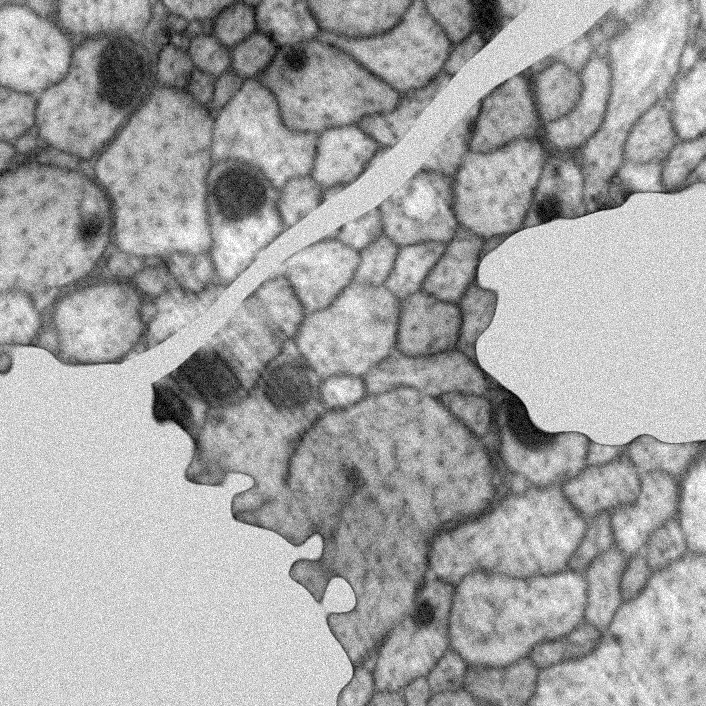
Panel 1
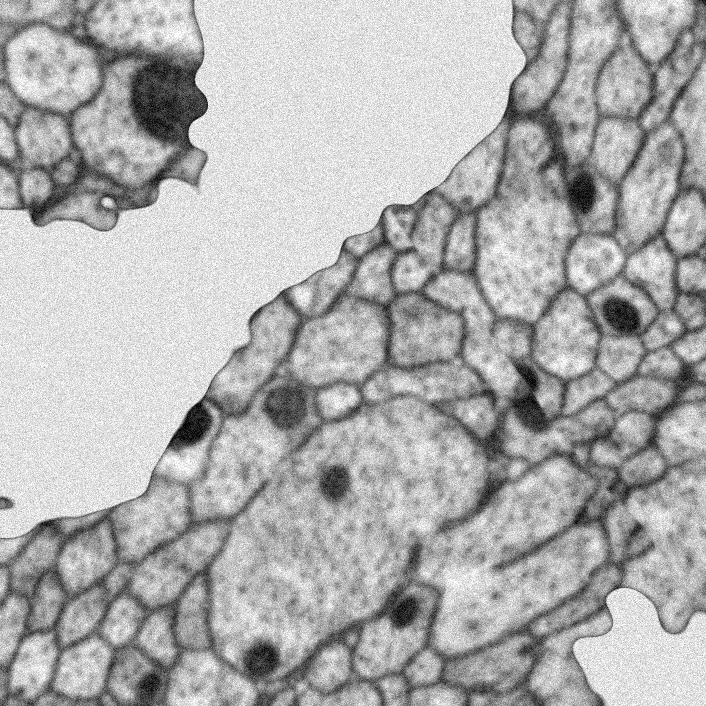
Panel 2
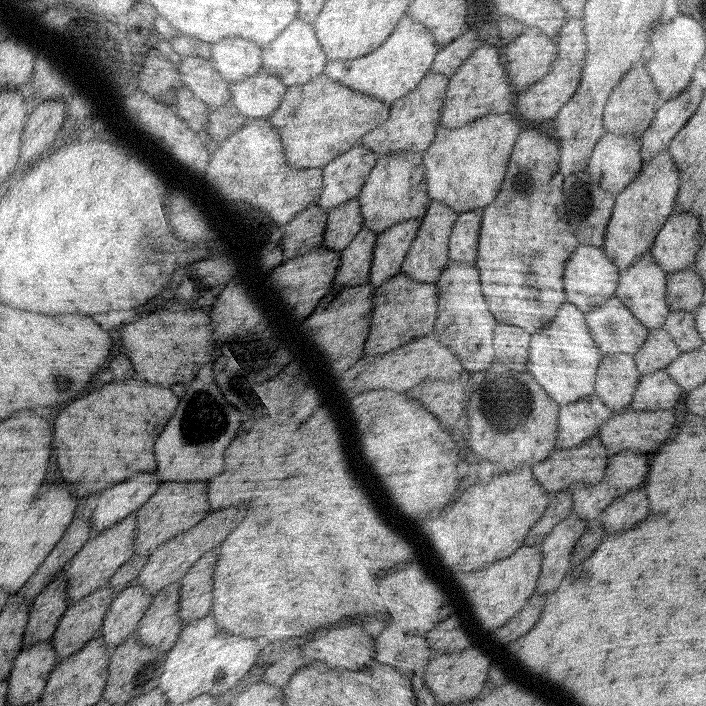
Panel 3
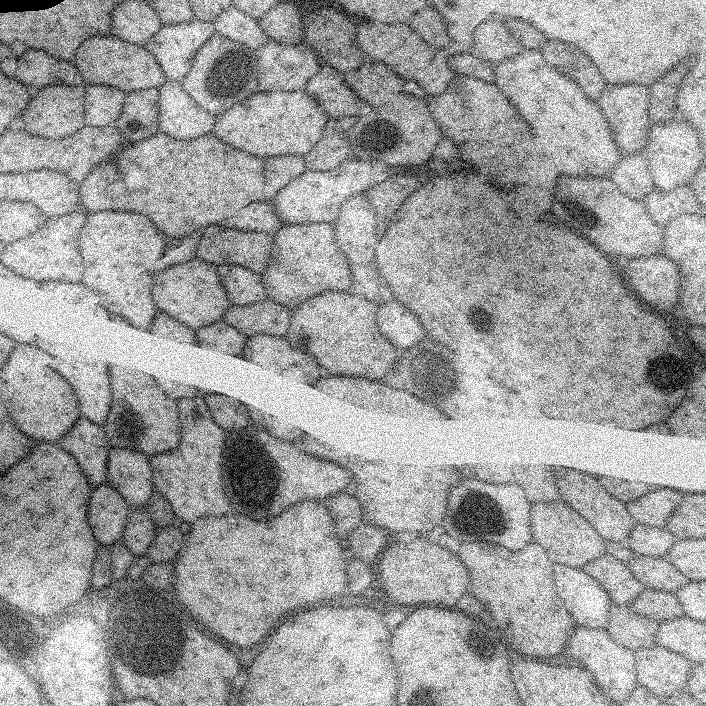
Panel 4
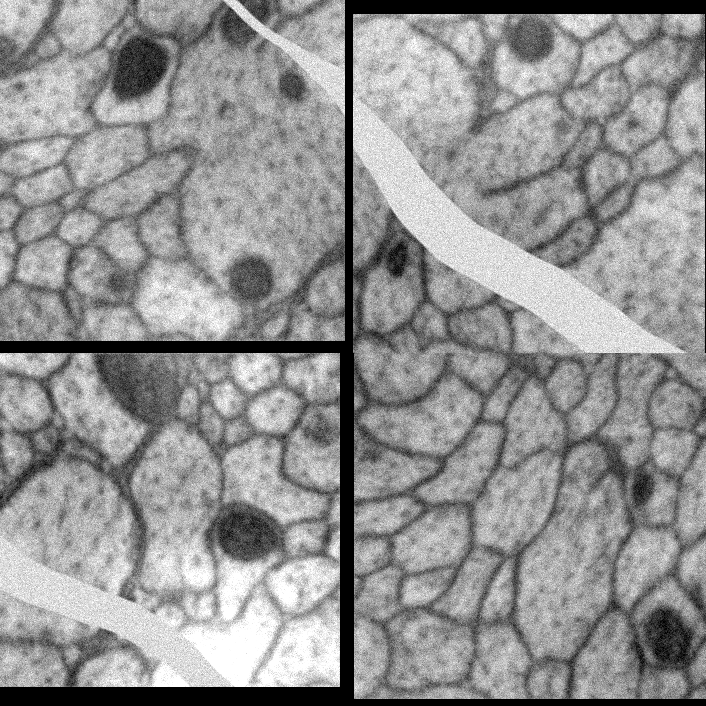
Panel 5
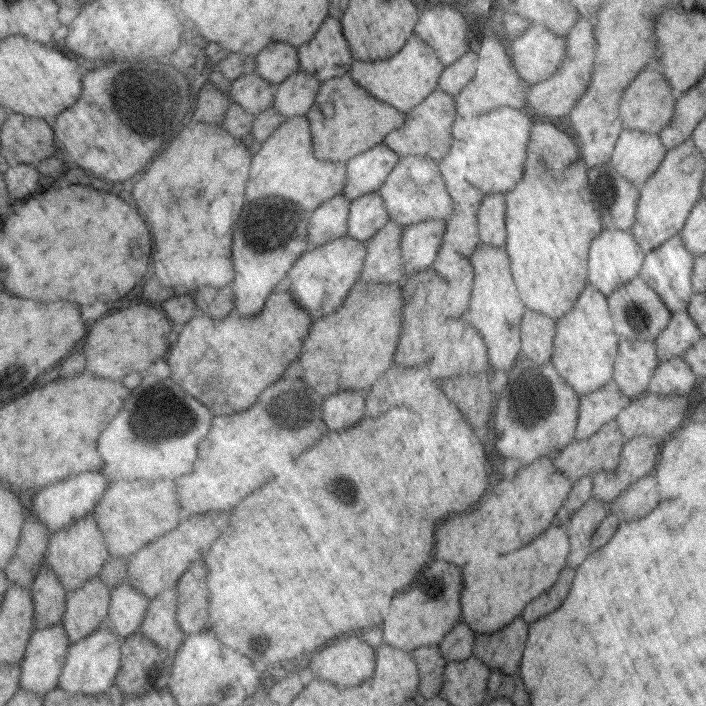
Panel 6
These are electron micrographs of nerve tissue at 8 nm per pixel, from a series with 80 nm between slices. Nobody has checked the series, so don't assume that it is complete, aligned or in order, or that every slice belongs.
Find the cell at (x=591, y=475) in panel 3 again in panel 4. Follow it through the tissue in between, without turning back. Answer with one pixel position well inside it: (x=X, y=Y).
(x=374, y=82)

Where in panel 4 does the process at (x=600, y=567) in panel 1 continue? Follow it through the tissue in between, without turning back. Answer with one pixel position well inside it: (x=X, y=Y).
(x=493, y=42)

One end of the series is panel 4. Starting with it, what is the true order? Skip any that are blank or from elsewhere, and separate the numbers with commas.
4, 5, 2, 6, 3, 1

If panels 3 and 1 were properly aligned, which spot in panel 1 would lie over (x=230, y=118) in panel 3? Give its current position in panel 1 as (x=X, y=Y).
(x=229, y=83)

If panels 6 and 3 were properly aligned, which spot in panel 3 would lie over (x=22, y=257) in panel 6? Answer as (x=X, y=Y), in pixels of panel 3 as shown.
(x=11, y=258)

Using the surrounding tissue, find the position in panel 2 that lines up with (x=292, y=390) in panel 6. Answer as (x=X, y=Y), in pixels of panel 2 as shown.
(x=288, y=384)

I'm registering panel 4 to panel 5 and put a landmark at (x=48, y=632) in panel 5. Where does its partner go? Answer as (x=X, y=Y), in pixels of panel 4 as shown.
(x=383, y=650)

